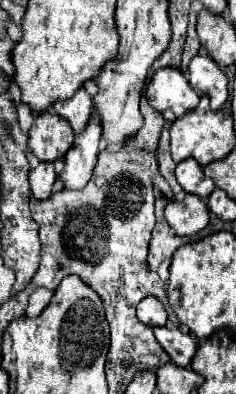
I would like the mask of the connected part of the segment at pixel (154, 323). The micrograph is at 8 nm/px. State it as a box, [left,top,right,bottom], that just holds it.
[137,295,167,327]

